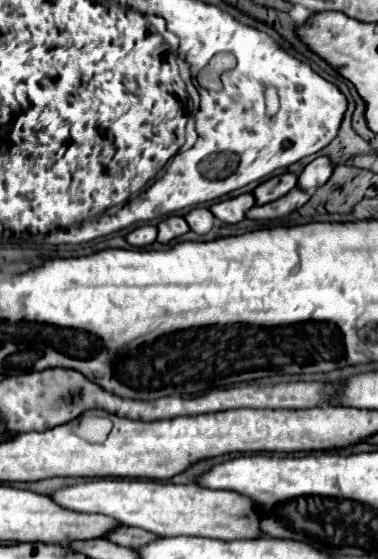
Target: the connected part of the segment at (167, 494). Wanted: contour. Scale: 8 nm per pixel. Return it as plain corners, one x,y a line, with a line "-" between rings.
98,478
82,484
58,488
50,498
74,512
94,512
114,518
124,526
136,526
156,536
204,536
218,540
258,538
258,516
252,512
252,500
228,490
206,490
198,484
170,484
156,480
118,480

